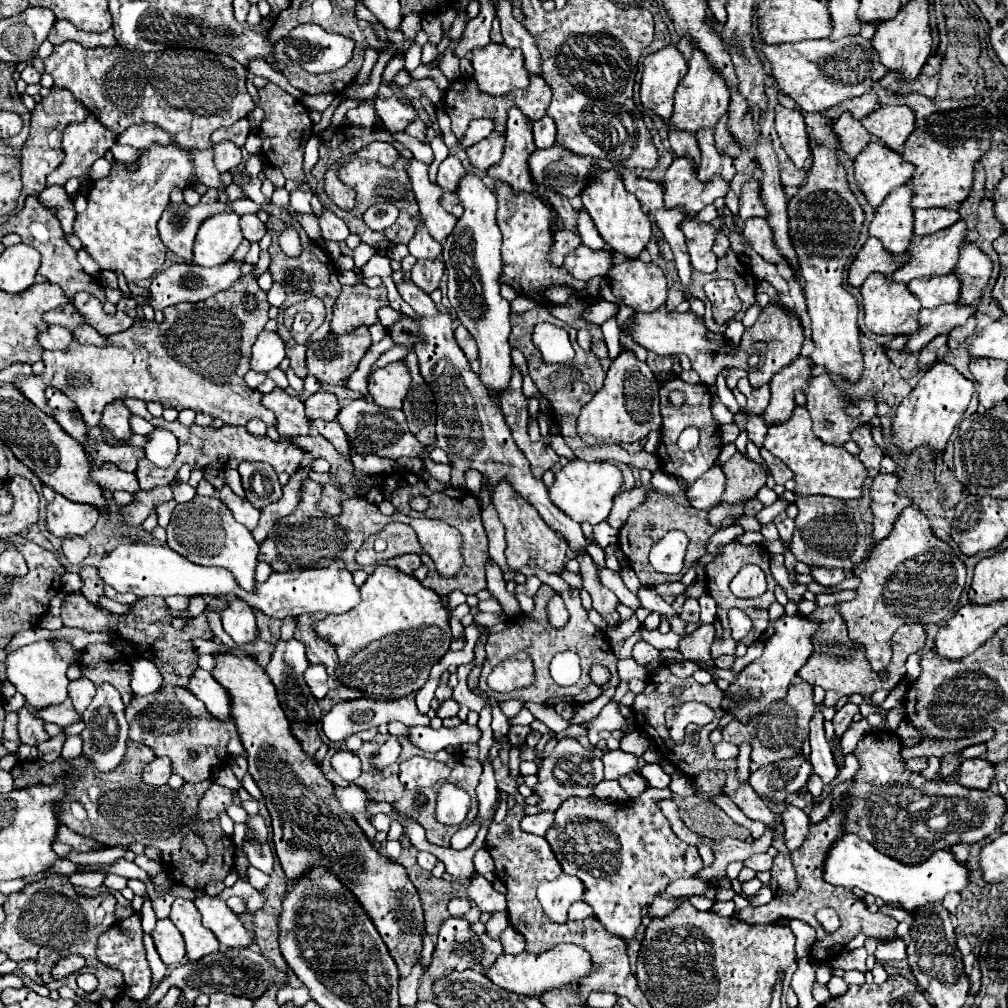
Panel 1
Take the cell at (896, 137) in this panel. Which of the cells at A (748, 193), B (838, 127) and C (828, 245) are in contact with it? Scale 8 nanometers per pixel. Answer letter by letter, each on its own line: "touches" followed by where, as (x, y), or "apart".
A: apart
B: touches (865, 129)
C: apart

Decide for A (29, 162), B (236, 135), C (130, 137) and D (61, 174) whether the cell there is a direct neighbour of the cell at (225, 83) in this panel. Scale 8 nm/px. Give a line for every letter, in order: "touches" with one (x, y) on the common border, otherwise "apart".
A: touches (74, 96)
B: touches (221, 128)
C: touches (155, 125)
D: touches (102, 123)

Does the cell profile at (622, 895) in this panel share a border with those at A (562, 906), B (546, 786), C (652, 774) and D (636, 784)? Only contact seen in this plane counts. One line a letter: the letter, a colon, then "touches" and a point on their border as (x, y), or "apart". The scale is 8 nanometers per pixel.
A: touches (580, 880)
B: touches (569, 798)
C: touches (658, 787)
D: touches (640, 795)

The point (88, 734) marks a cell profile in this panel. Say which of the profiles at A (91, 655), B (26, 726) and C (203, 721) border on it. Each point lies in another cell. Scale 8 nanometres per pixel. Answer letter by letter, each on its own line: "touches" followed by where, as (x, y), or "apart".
A: touches (112, 686)
B: apart
C: touches (127, 722)

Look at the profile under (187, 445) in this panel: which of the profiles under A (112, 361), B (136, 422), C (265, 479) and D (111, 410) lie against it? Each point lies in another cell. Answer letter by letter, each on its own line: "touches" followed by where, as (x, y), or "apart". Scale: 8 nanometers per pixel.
A: touches (137, 398)
B: touches (144, 418)
C: touches (259, 461)
D: touches (126, 407)

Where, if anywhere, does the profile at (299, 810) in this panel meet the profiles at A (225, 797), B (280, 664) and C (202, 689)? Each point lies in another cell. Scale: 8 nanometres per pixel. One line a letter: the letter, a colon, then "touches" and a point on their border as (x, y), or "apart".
A: apart
B: touches (285, 714)
C: touches (225, 693)

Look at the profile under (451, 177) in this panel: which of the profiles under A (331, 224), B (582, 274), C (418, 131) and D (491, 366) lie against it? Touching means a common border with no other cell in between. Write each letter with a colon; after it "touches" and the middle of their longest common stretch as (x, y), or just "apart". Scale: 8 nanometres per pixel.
A: apart
B: apart
C: apart
D: touches (460, 182)

